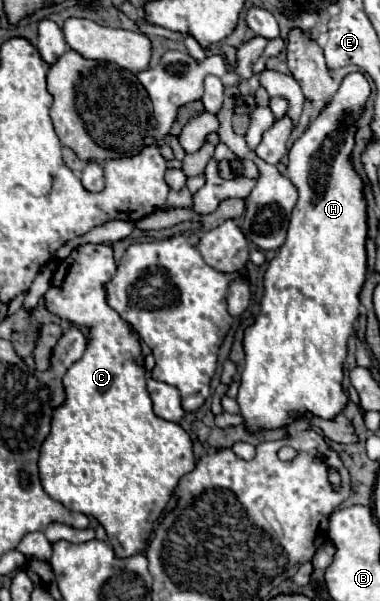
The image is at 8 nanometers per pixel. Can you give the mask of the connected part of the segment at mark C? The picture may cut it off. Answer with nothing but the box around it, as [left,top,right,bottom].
[39,244,195,558]

